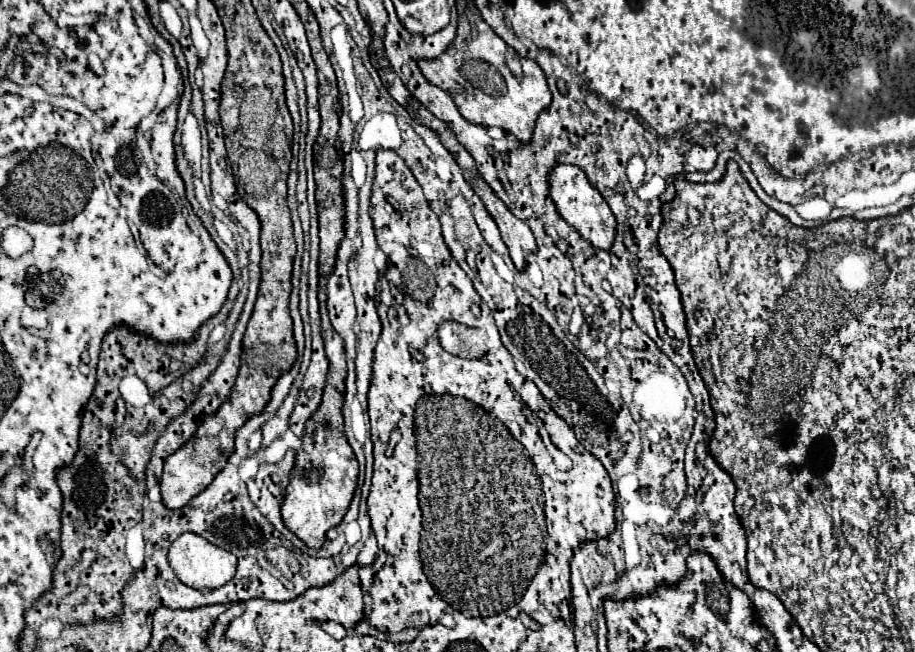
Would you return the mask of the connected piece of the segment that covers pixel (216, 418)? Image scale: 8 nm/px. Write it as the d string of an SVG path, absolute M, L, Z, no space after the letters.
M261 278L255 310L243 338L241 370L235 388L229 394L227 402L223 402L221 410L209 416L187 444L165 460L163 478L159 484L165 506L181 508L213 482L213 478L225 468L229 456L235 452L235 432L251 416L265 412L275 382L281 378L281 374L289 372L293 362L297 360L293 320L289 314L289 294L291 278Z

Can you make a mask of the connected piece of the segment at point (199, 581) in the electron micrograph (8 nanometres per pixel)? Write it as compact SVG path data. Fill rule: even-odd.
M190 532L183 533L171 543L167 557L171 568L179 576L179 580L197 590L223 586L225 582L229 582L229 578L233 578L235 568L237 568L237 558L231 552L227 552L227 550L211 544L209 540Z

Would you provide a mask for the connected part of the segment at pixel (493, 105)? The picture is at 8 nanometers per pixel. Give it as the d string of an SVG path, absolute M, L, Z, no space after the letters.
M513 48L505 50L505 62L509 62L509 66L521 66L521 70L501 70L501 86L505 86L503 94L485 94L485 98L481 98L481 94L469 94L469 98L457 98L457 102L461 102L461 106L457 108L467 122L487 128L501 128L505 132L511 132L523 144L527 144L533 136L533 128L539 114L551 104L551 90L537 62L519 58Z

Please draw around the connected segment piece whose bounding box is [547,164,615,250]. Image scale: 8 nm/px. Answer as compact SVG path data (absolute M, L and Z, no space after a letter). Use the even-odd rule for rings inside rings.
M559 164L549 170L547 182L549 182L549 194L555 202L557 214L565 222L569 222L581 234L581 238L587 240L591 246L599 250L609 250L615 238L615 216L607 206L607 202L601 198L601 194L589 184L585 172L571 164Z

